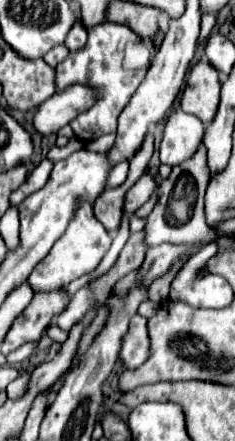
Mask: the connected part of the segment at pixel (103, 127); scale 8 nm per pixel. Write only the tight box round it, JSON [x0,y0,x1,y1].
[55,22,153,142]

